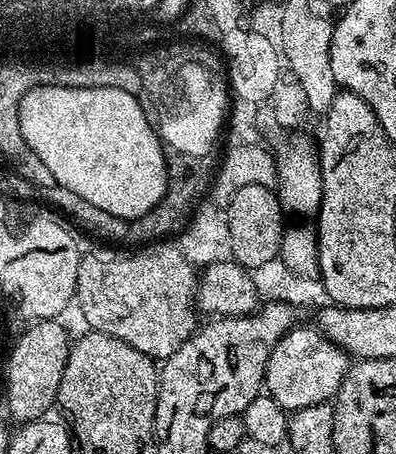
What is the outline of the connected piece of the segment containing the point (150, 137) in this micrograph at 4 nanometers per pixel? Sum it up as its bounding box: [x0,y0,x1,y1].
[20,84,168,222]

